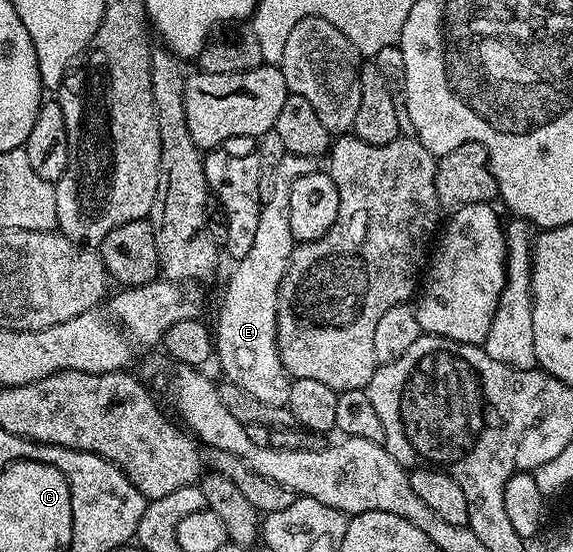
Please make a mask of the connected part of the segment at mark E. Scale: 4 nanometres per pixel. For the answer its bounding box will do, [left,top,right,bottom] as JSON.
[212,153,315,406]

